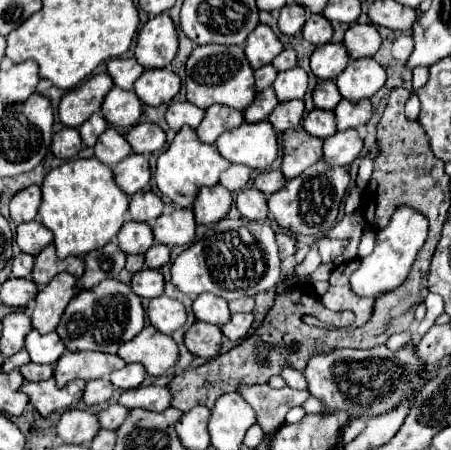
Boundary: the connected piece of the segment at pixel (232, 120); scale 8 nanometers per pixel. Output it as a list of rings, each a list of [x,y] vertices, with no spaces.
[[[212,104],[206,110],[206,116],[200,122],[200,126],[196,128],[196,132],[198,132],[200,142],[214,144],[216,138],[224,130],[232,130],[232,128],[236,128],[240,124],[244,124],[244,118],[242,118],[242,112],[240,110],[234,110],[234,108],[222,106],[222,104]]]

